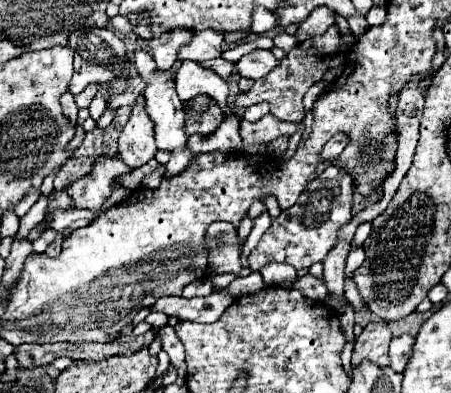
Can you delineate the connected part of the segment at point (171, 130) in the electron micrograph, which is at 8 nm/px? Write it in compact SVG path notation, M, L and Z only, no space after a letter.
M141 47L135 49L135 59L133 59L137 71L141 73L141 77L147 79L147 87L145 87L145 111L149 113L149 117L155 123L155 139L157 139L157 147L159 149L167 149L173 151L173 155L181 155L185 151L185 143L187 143L187 135L183 131L183 105L181 99L175 93L175 81L173 81L173 69L169 71L157 71L151 55L147 51L143 51Z

